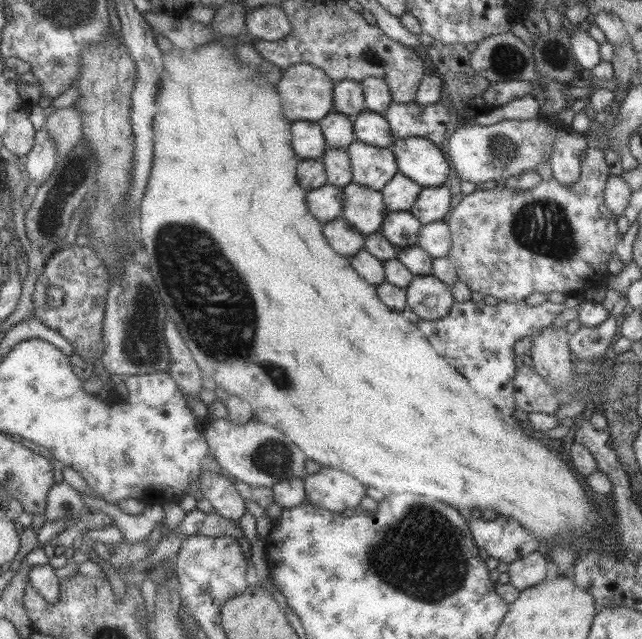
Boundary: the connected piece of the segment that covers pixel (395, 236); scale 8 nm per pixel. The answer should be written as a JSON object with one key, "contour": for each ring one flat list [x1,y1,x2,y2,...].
{"contour":[[388,211,379,233,396,248,416,244,422,225,409,211]]}

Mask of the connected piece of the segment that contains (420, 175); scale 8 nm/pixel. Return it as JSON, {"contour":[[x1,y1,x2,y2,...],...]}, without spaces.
{"contour":[[396,137,390,146,397,170,422,187,445,184,450,164,440,147,423,137]]}

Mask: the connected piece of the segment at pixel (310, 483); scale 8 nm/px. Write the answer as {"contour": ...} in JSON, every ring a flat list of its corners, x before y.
{"contour":[[321,467,303,479,307,504,334,512,349,513,366,496,366,488,349,474]]}

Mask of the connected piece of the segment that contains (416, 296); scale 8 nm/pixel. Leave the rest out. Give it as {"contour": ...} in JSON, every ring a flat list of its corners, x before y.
{"contour":[[413,275,405,290,406,306,423,320,445,316,454,301,450,287,433,275]]}

